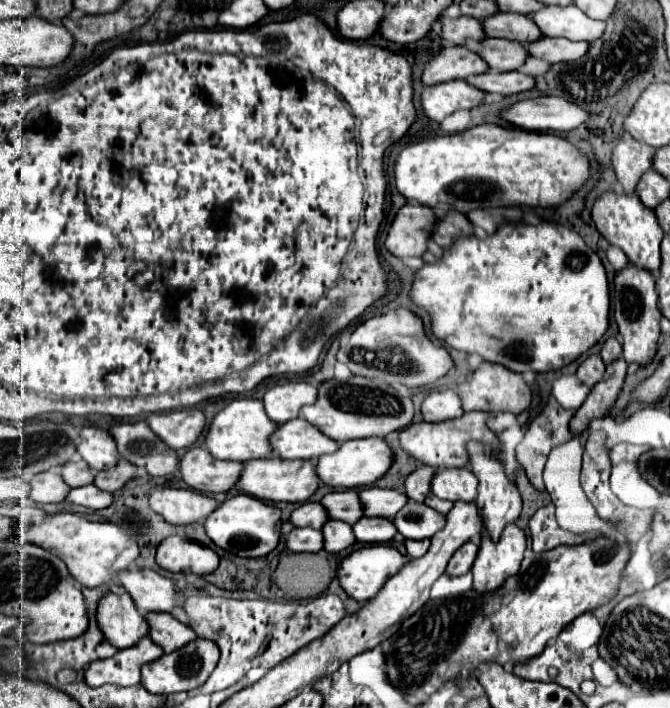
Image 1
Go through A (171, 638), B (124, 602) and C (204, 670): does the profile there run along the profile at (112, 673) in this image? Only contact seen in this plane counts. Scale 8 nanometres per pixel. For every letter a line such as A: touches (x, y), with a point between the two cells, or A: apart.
A: touches (157, 643)
B: touches (135, 644)
C: touches (146, 663)

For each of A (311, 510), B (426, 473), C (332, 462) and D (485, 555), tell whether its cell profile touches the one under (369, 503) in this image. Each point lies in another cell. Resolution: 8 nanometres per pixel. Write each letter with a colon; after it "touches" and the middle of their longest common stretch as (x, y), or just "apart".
A: apart
B: touches (407, 495)
C: touches (366, 487)
D: apart

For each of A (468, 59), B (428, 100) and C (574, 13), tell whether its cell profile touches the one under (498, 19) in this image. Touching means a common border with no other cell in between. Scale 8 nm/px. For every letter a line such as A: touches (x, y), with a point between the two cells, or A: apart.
A: apart
B: apart
C: touches (535, 24)

